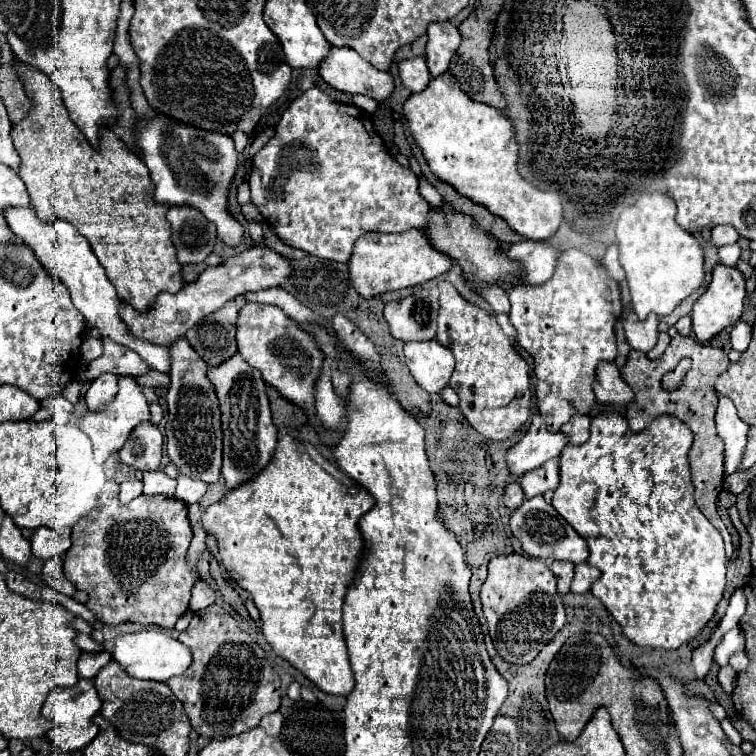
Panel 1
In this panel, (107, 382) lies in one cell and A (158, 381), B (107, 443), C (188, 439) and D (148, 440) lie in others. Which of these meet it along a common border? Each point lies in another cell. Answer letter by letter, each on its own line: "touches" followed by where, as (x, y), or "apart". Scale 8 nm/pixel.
A: apart
B: touches (110, 401)
C: apart
D: apart

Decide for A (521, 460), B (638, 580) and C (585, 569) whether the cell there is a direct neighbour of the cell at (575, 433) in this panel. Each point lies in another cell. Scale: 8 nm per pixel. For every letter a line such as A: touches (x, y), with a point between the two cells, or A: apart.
A: touches (564, 436)
B: touches (588, 437)
C: apart

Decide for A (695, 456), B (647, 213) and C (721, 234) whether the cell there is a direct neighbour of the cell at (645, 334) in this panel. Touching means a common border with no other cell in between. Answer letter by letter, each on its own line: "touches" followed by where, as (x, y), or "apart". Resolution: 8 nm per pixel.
A: touches (639, 350)
B: touches (646, 317)
C: apart

